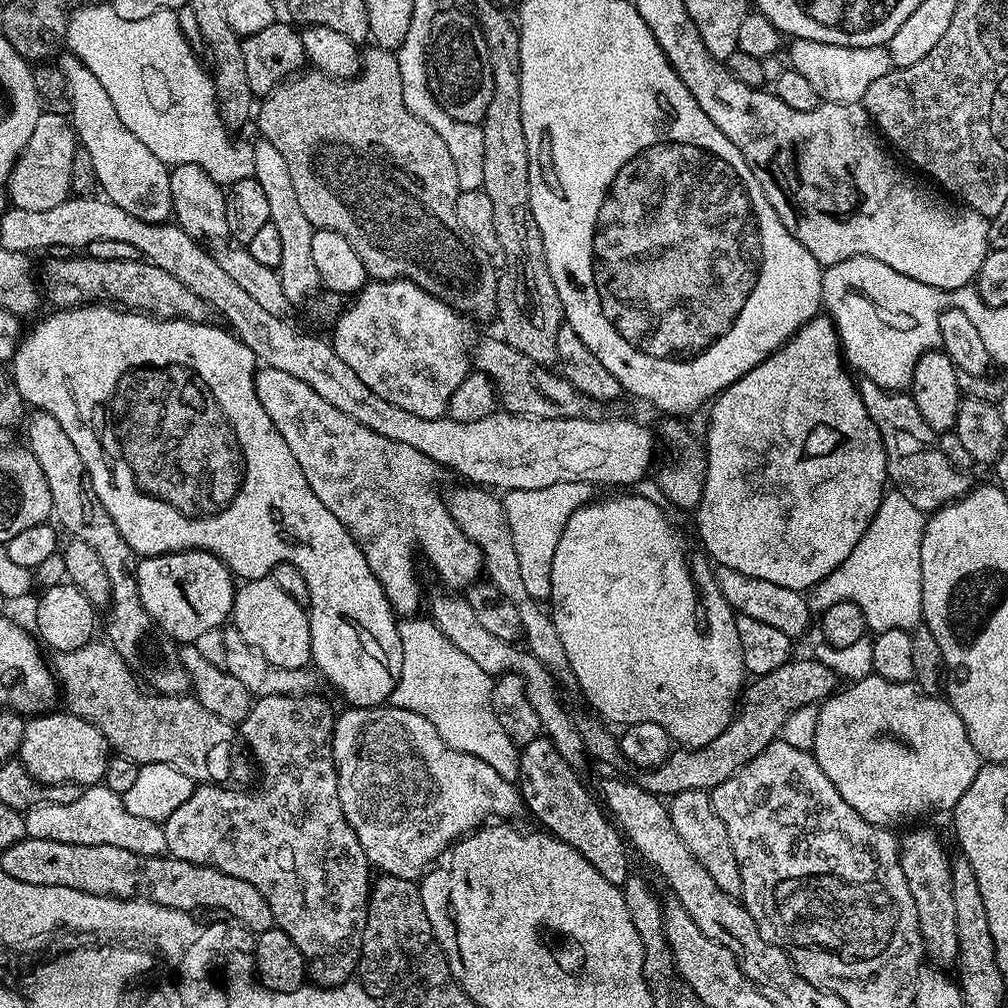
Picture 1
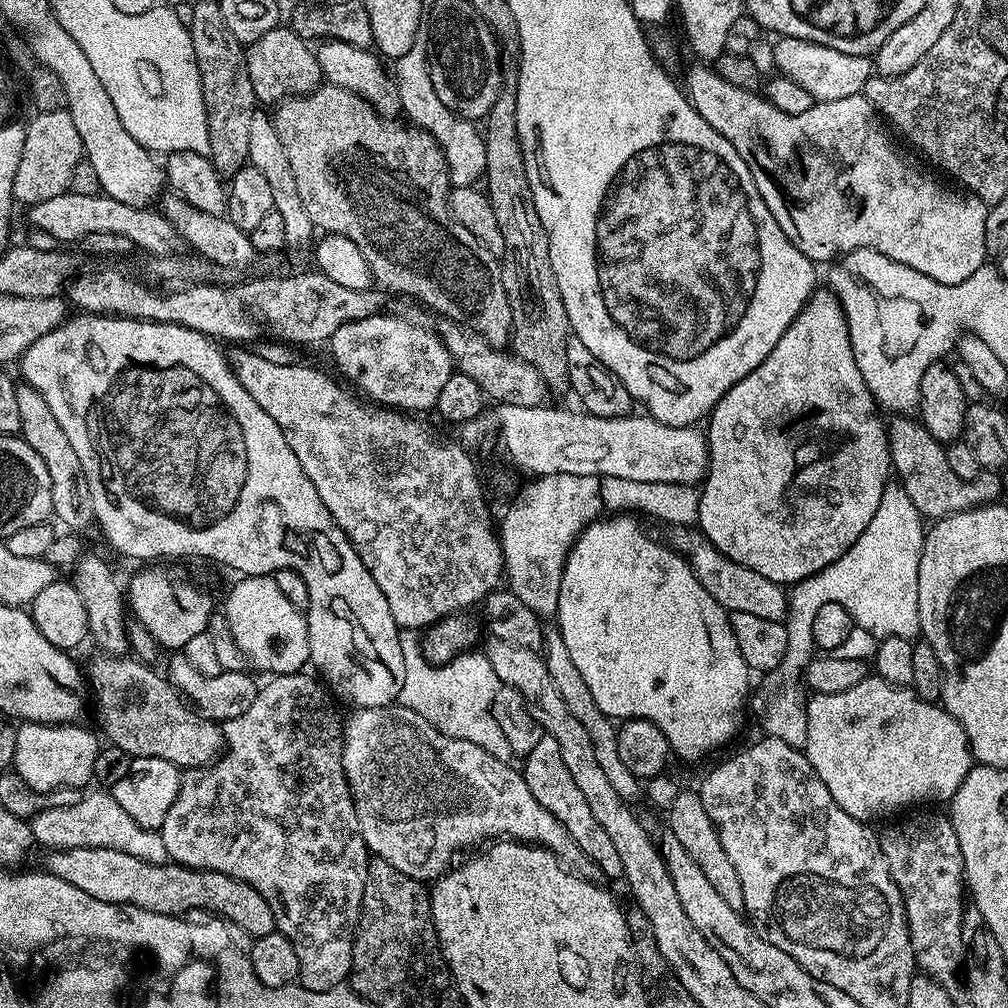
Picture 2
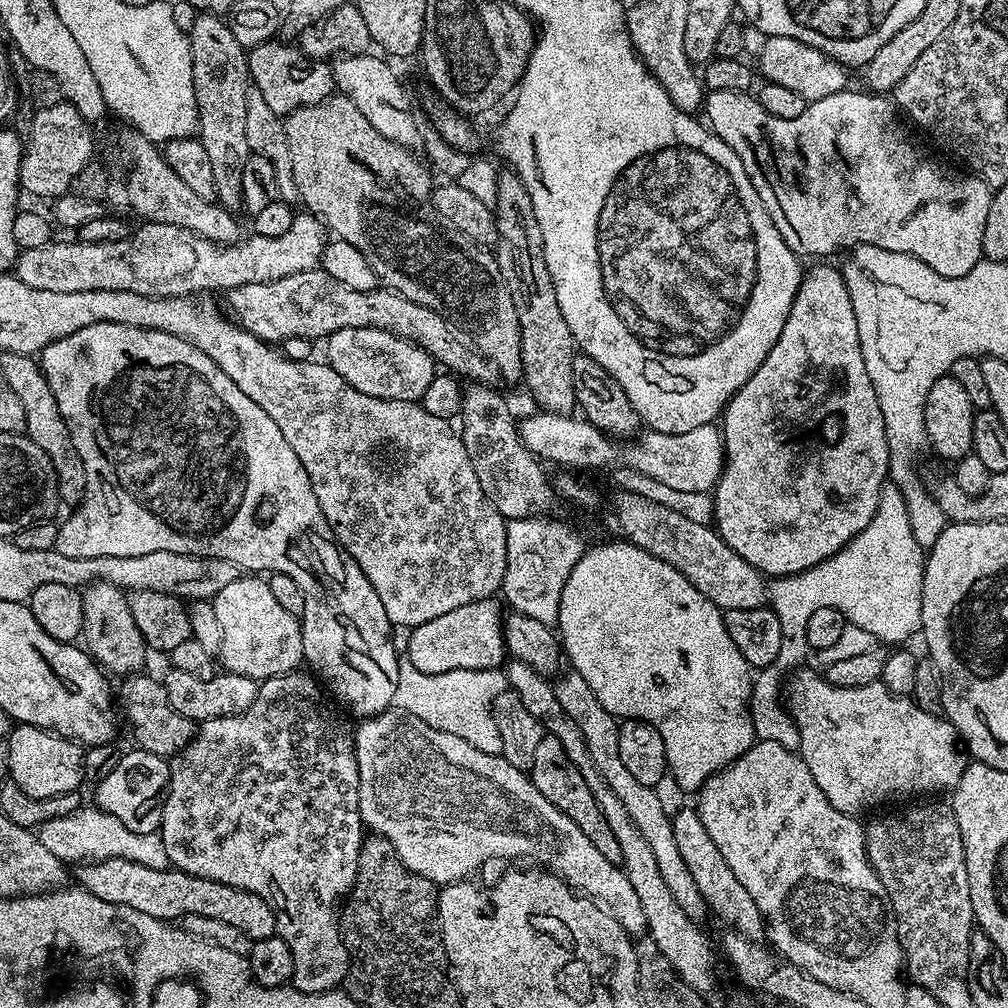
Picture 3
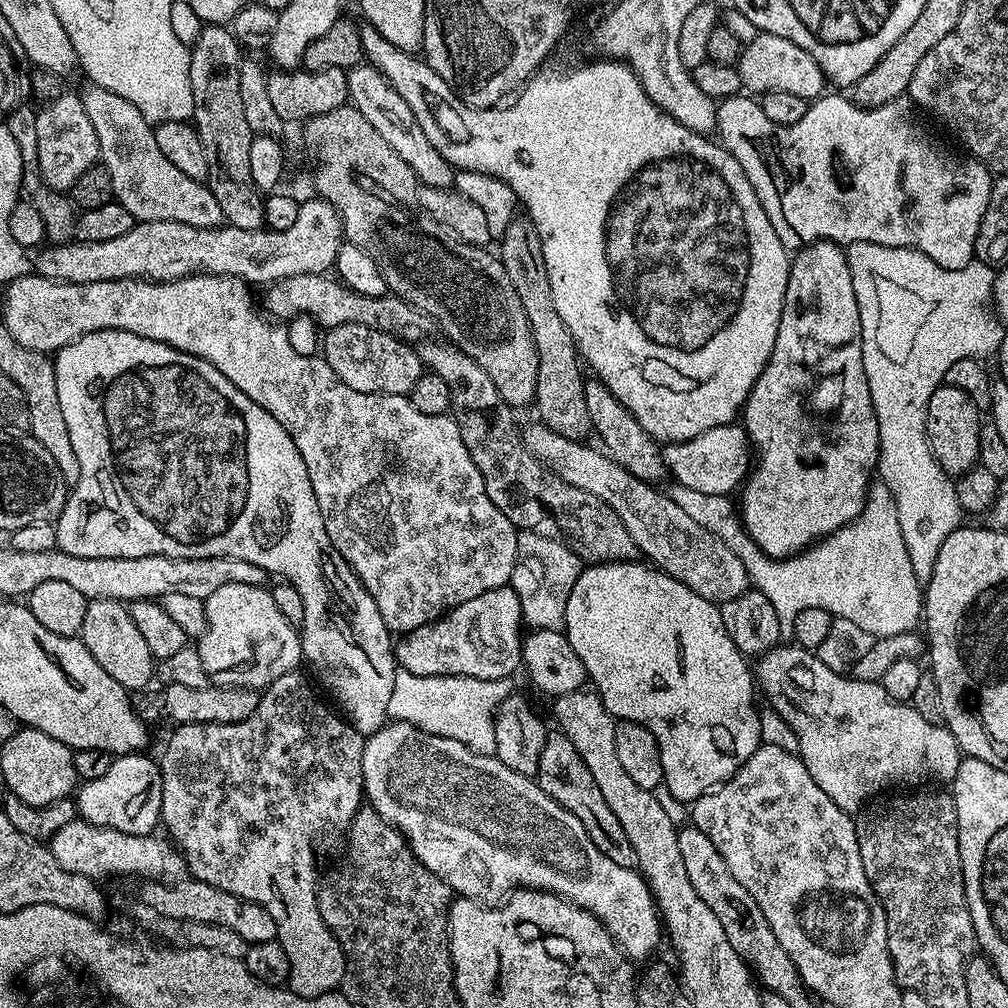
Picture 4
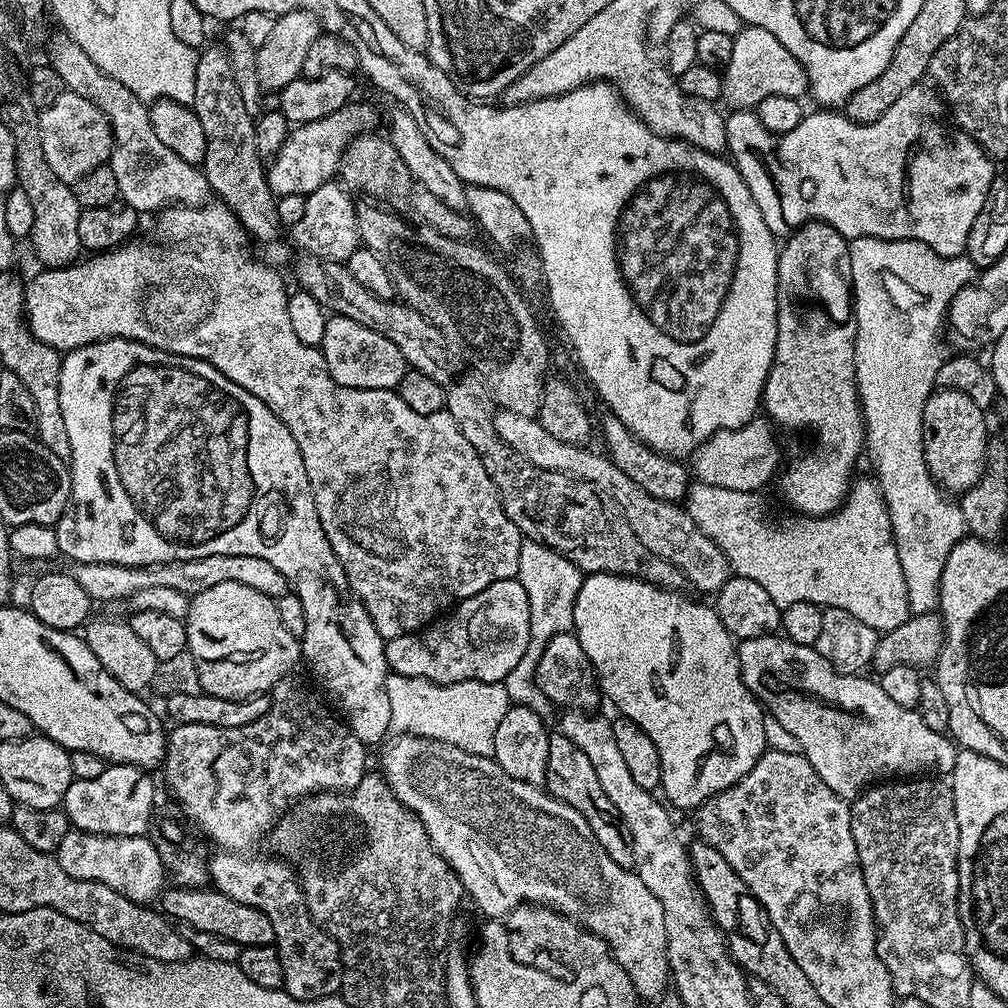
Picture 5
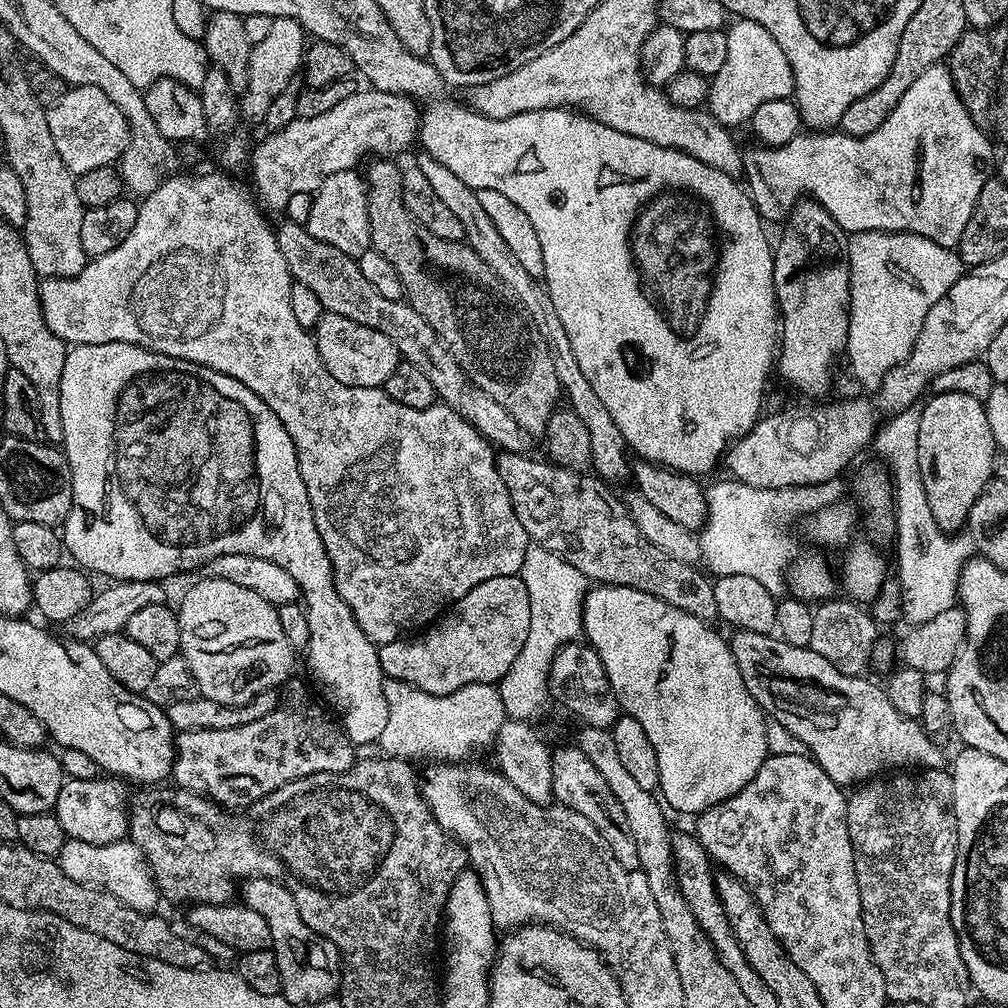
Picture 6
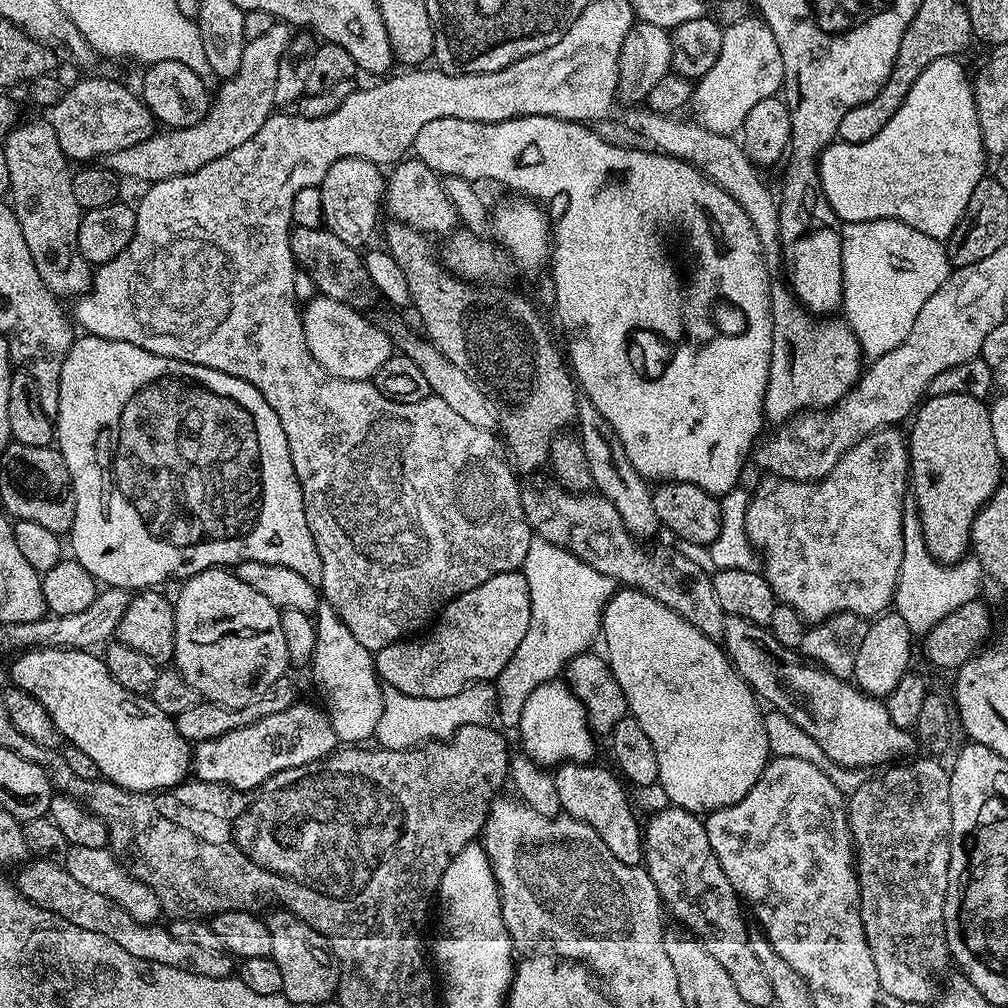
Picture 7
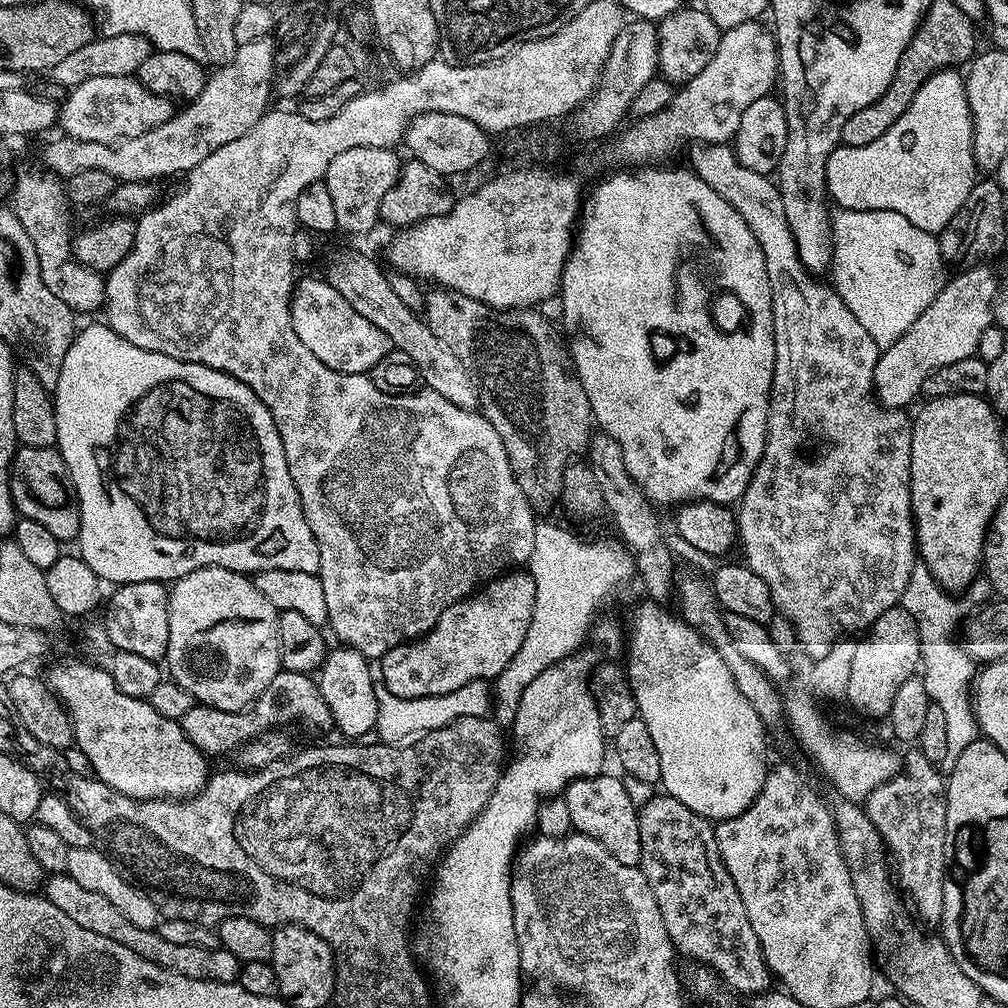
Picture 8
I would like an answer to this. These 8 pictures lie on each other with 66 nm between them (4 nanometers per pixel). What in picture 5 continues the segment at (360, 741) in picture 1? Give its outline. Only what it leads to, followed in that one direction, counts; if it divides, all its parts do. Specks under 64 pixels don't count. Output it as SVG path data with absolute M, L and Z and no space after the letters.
M400 734L395 739L393 744L385 743L383 745L385 748L384 753L380 756L381 769L379 768L379 771L382 773L384 781L388 783L388 787L392 789L392 793L399 798L400 803L420 819L429 842L440 853L440 857L448 863L449 868L459 876L460 885L470 900L472 896L473 902L480 907L480 912L484 918L498 920L502 916L509 916L521 904L538 904L552 908L564 916L569 916L575 924L581 924L586 930L590 930L595 936L600 936L608 943L608 948L614 954L618 966L622 966L622 970L626 970L636 995L641 1001L657 1000L659 996L663 996L669 991L670 973L668 970L666 918L662 918L662 906L659 904L658 898L654 898L654 894L650 894L650 890L646 890L642 878L638 878L633 869L618 866L618 862L614 862L614 858L610 858L610 854L606 854L606 850L602 850L602 846L598 846L598 838L594 838L594 830L590 830L590 826L586 826L586 818L582 818L582 814L578 814L578 810L566 806L560 800L555 800L553 796L548 795L543 787L518 782L518 778L510 778L510 774L506 774L506 770L502 770L502 766L498 766L491 756L466 754L466 750L458 750L458 746L450 746L446 742L438 742L421 736Z

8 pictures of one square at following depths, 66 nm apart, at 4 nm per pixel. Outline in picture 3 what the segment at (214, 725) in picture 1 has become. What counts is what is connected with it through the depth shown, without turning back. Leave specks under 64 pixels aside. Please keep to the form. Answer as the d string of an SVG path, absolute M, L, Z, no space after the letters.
M137 674L121 679L118 684L118 708L128 719L128 728L132 731L135 747L150 754L171 758L181 752L196 734L197 725L190 718L178 714L166 698L166 690L159 679L149 674Z

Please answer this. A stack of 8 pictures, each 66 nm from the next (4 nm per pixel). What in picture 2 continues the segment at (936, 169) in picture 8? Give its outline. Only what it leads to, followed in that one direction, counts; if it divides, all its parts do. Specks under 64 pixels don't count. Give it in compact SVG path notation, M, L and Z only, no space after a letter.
M700 62L693 63L693 65L688 72L688 84L686 83L688 99L696 107L698 114L702 114L702 118L706 118L706 122L710 122L710 126L714 126L714 130L718 130L718 134L722 134L722 138L726 138L726 142L730 142L730 146L734 146L734 150L738 150L738 158L742 158L742 162L746 162L746 166L754 178L754 186L758 186L758 194L762 194L762 202L766 202L766 206L770 206L770 214L774 214L774 222L778 222L778 226L782 226L786 238L790 238L792 245L798 250L802 250L802 254L806 254L808 260L832 262L843 256L845 252L852 252L856 248L873 248L886 254L886 258L894 258L894 262L902 262L906 266L918 270L918 274L926 274L926 278L934 278L934 282L943 284L966 282L966 278L970 278L970 274L974 274L974 270L978 270L984 265L986 257L989 255L986 250L986 218L989 205L967 190L957 190L955 187L947 188L946 185L939 184L923 168L923 166L925 167L923 163L915 164L902 149L895 148L891 138L888 137L889 129L886 127L885 121L863 94L850 98L816 102L804 114L786 114L782 110L778 110L777 106L772 105L760 92L747 92L734 86L731 82L726 82L726 78L722 78L716 73L715 67L705 66Z

